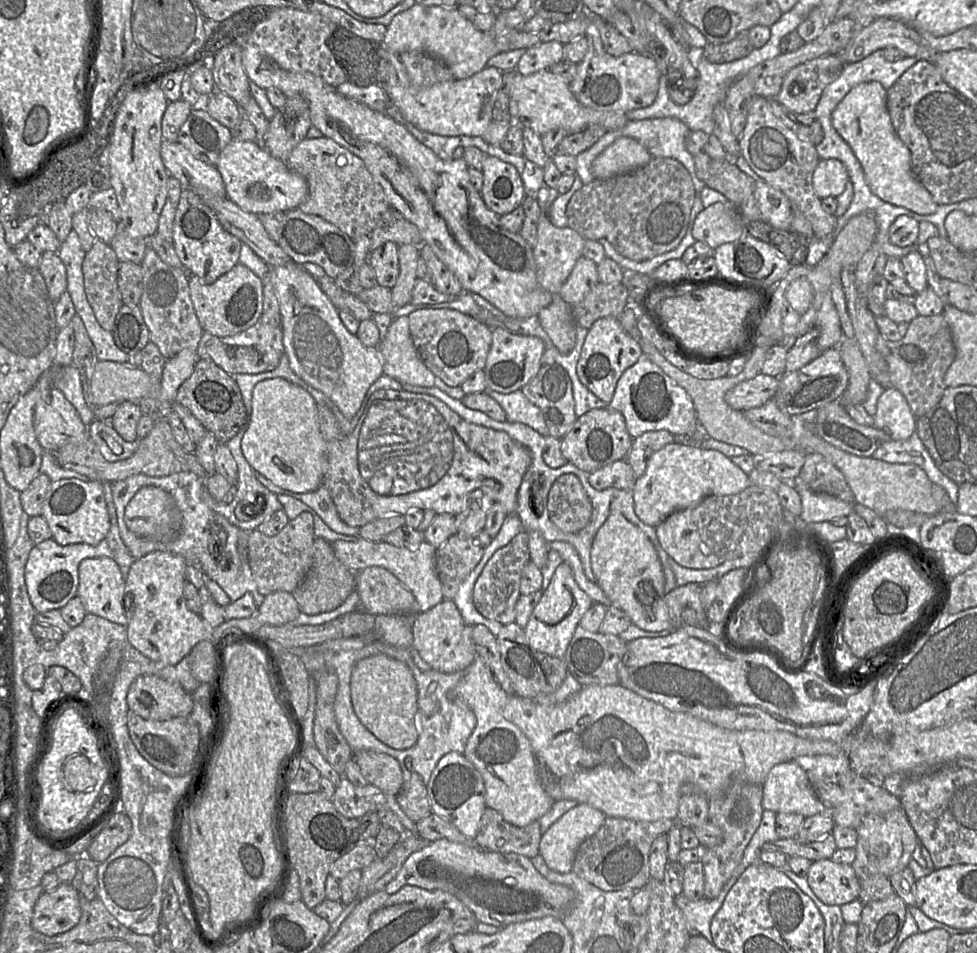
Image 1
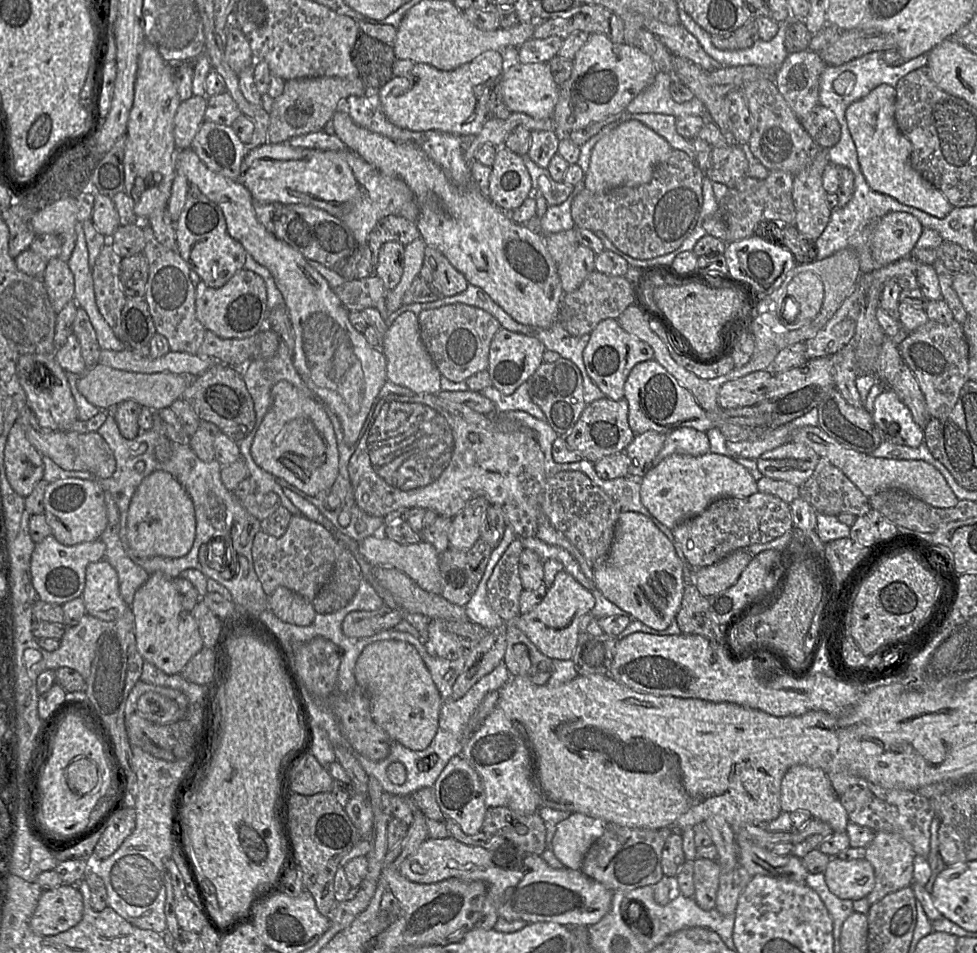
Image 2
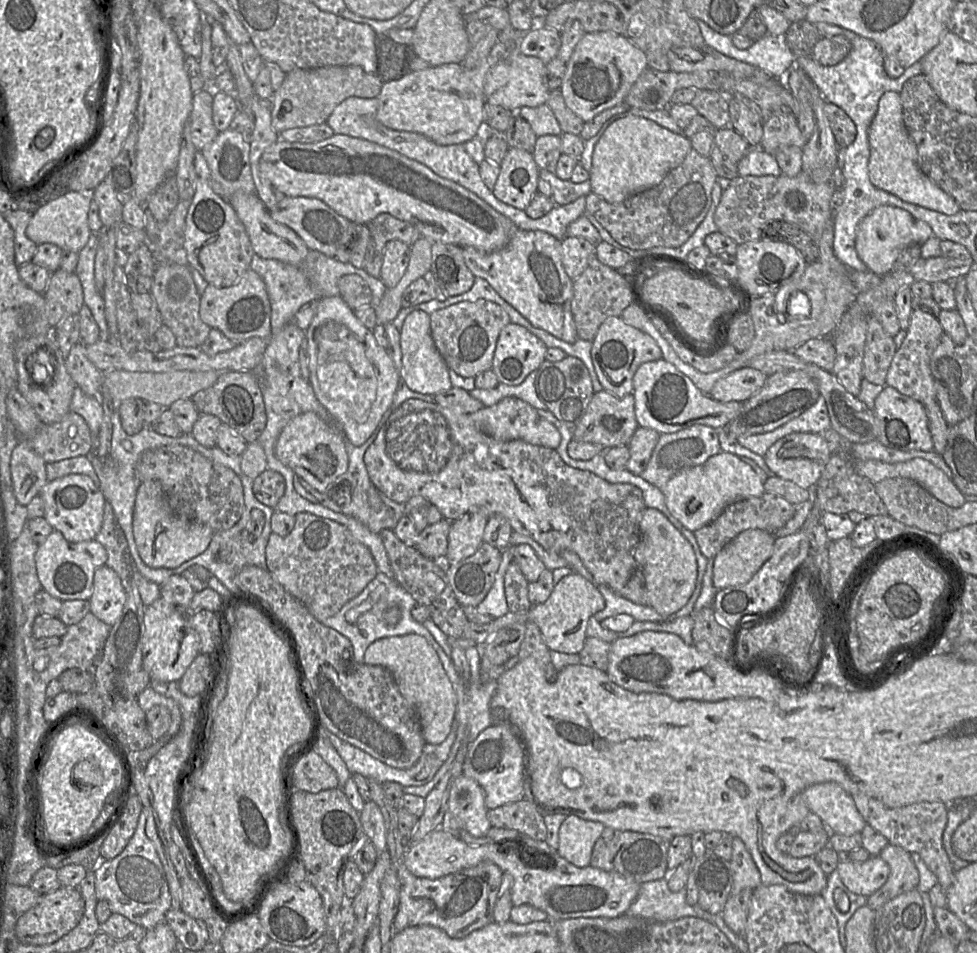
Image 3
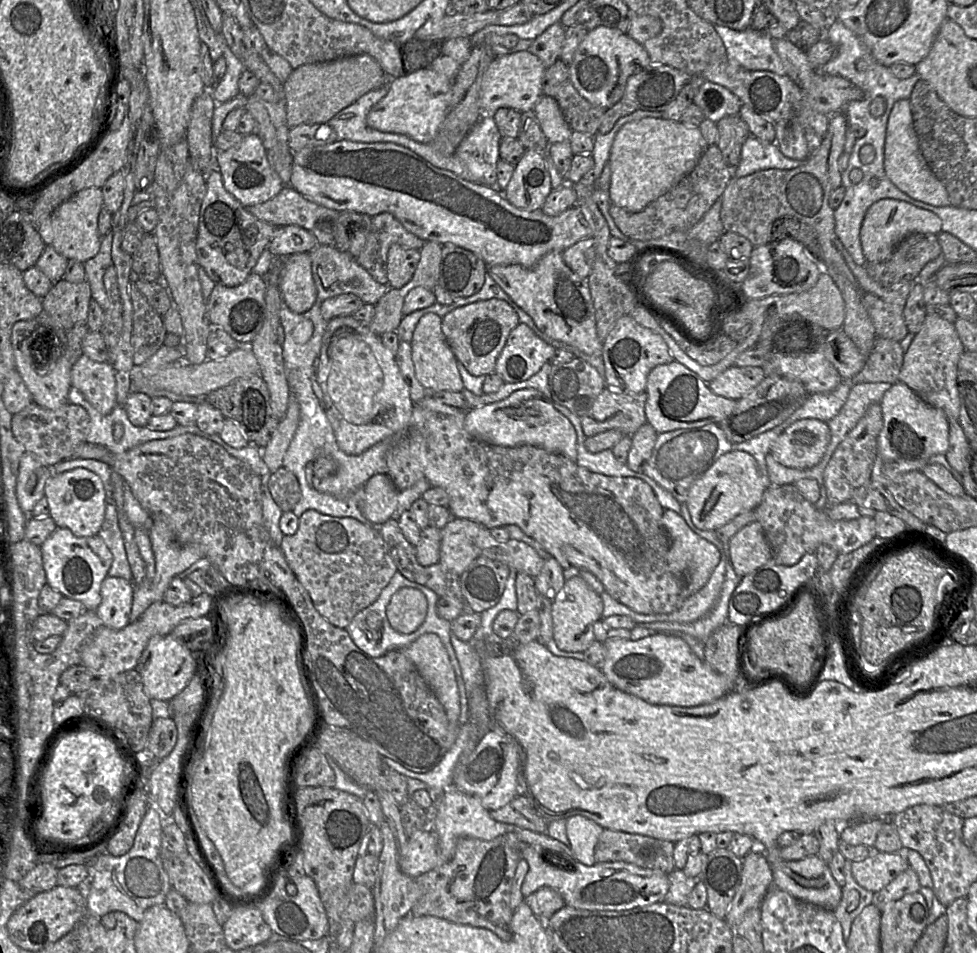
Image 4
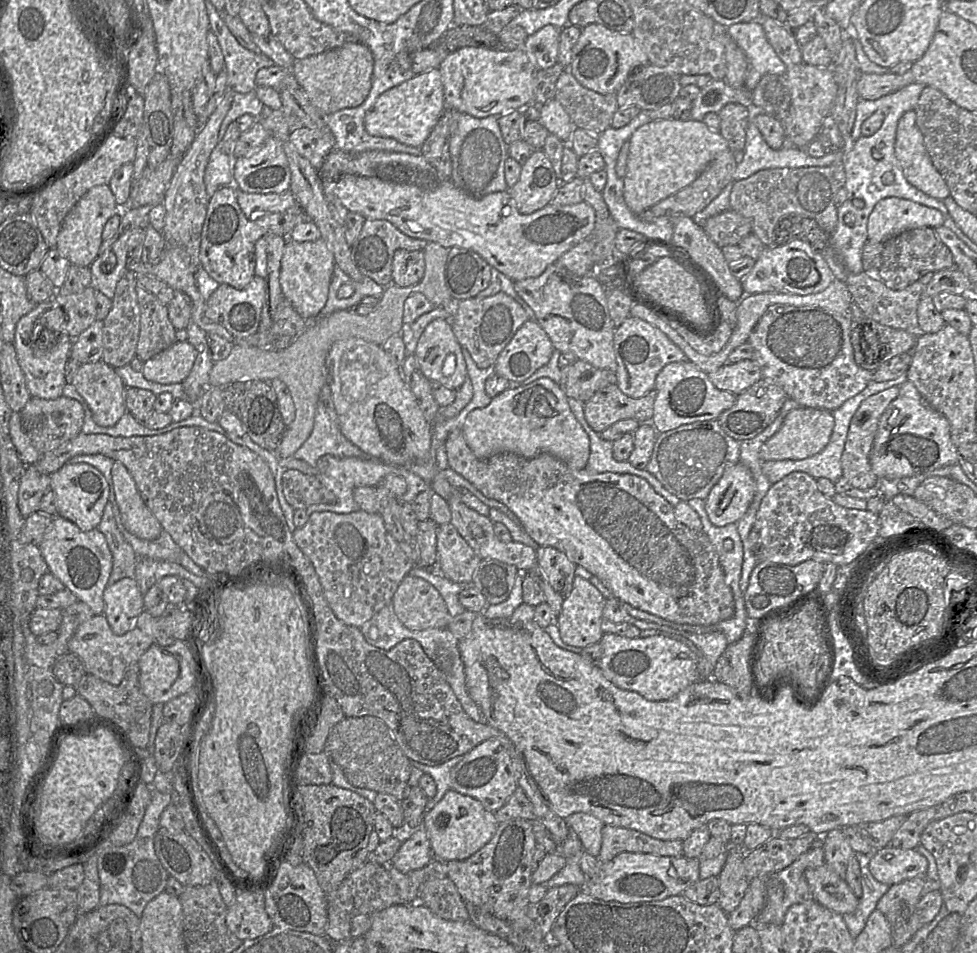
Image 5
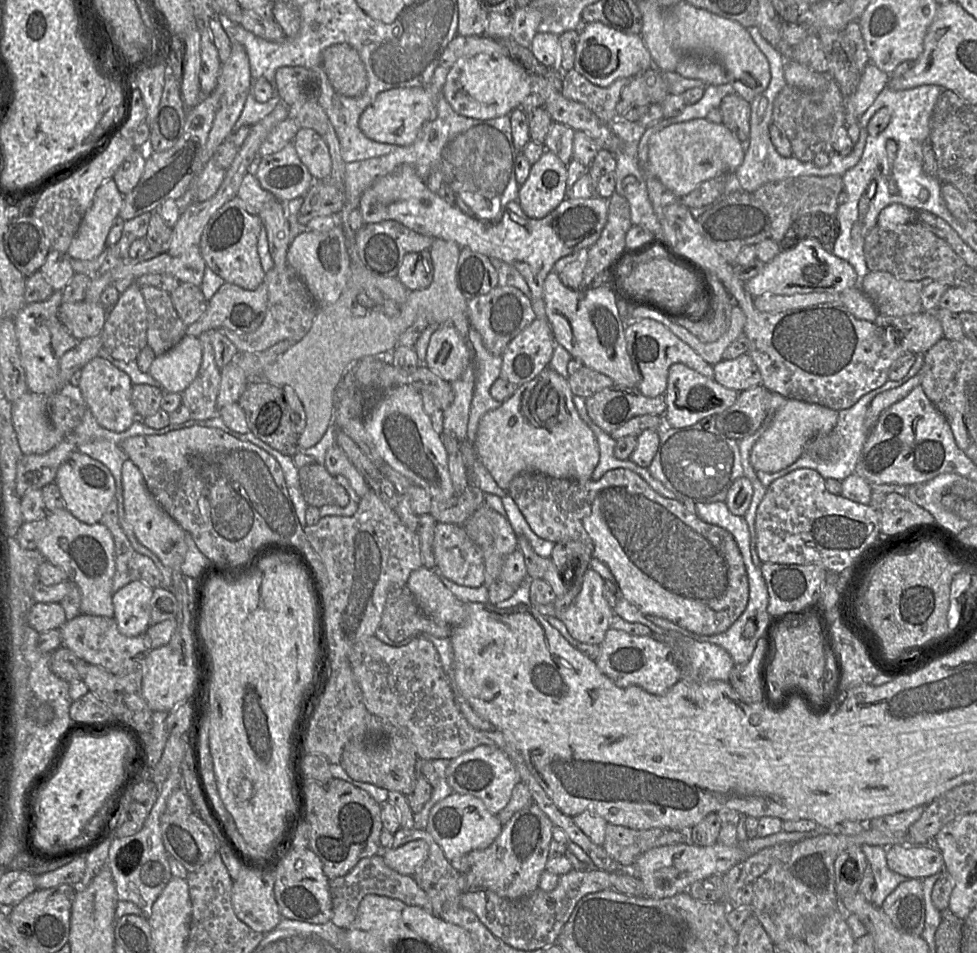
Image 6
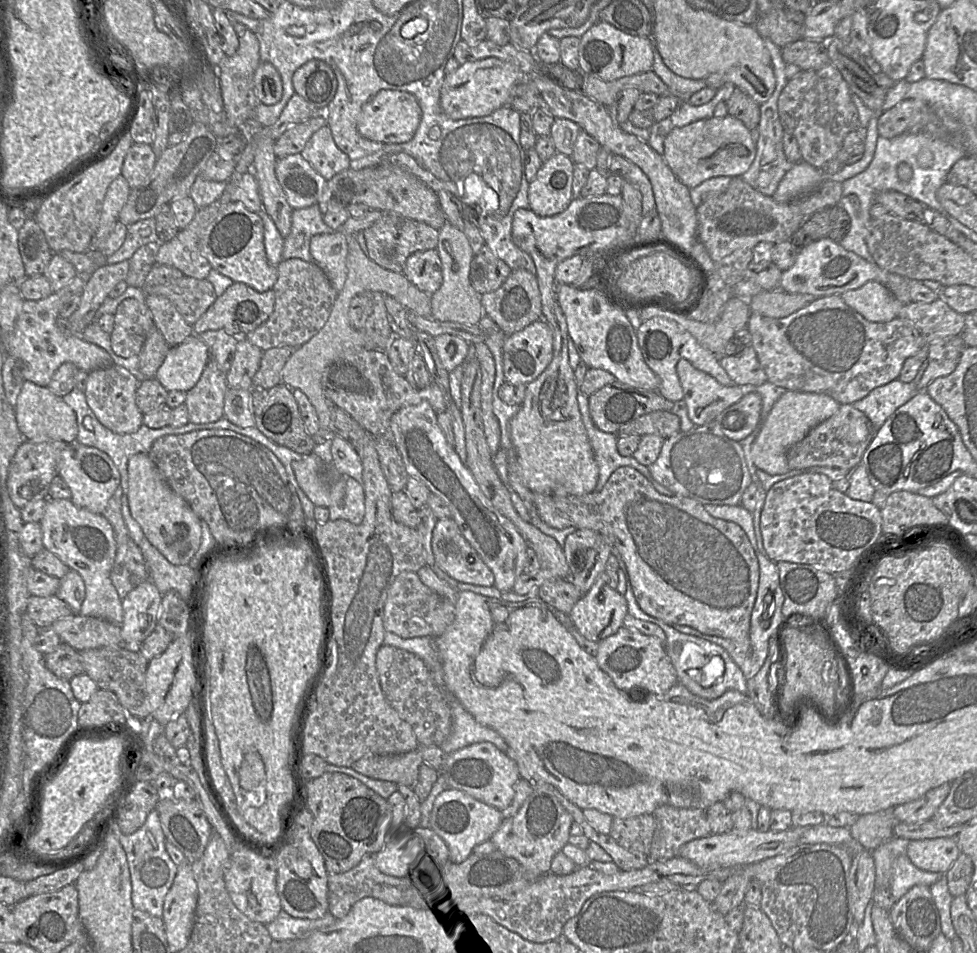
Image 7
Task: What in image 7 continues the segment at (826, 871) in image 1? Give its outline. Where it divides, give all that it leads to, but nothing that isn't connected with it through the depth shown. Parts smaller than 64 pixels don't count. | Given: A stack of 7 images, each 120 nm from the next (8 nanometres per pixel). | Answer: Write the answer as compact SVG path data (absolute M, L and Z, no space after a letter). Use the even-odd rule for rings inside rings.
M956 837L910 841L905 855L920 870L945 874L960 855Z

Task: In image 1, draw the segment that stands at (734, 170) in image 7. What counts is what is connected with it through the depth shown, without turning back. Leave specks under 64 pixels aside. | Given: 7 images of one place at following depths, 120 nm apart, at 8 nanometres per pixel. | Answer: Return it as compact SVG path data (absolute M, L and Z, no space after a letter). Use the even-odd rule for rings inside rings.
M619 137L592 162L594 179L607 179L635 171L653 157L636 139Z

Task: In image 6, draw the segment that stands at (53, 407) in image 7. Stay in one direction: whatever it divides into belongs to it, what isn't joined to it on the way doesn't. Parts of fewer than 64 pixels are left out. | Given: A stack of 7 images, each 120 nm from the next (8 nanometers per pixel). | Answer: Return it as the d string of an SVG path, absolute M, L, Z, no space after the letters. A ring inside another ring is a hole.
M27 391L12 403L12 423L23 455L45 454L65 438L49 420L47 398Z

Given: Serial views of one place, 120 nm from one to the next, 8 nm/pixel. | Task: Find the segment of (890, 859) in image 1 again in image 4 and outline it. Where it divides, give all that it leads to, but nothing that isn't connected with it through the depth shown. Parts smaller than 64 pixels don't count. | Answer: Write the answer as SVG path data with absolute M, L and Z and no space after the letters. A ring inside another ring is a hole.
M909 866L883 889L874 893L871 904L882 911L887 905L904 895L919 891L920 886L917 873Z

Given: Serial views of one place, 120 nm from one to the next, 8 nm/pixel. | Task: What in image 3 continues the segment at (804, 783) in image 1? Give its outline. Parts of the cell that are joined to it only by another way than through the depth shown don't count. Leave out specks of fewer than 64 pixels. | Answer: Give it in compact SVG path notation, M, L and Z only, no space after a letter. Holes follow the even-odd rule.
M835 782L813 784L803 791L802 797L810 812L821 818L831 834L850 836L867 825L852 796Z

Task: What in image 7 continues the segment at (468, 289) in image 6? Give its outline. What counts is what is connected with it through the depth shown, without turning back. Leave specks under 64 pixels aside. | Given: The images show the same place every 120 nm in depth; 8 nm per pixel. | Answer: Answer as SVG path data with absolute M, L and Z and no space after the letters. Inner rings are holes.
M485 244L479 250L475 250L470 263L469 277L475 291L485 294L498 289L511 272L512 269Z

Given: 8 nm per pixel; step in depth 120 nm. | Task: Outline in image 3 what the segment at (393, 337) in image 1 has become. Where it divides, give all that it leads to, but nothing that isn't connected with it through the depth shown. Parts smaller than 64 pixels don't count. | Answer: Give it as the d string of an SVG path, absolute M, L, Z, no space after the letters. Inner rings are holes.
M416 310L406 318L400 331L400 346L402 352L401 381L412 391L435 396L451 389L450 370L437 350L431 336L430 315Z

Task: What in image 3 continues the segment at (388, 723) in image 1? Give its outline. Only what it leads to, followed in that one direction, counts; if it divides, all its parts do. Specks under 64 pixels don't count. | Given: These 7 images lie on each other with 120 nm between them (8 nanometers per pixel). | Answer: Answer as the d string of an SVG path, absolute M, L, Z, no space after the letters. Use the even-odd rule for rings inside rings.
M418 635L388 637L370 644L363 663L386 668L398 689L415 711L426 744L442 743L451 730L457 708L456 692L442 666L435 649Z

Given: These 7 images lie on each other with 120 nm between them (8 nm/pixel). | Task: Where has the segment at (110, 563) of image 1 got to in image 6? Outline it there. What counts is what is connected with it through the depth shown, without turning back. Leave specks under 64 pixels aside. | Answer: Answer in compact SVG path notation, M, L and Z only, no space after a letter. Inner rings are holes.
M134 580L113 593L113 618L120 634L127 637L145 634L150 625L152 594L153 588Z

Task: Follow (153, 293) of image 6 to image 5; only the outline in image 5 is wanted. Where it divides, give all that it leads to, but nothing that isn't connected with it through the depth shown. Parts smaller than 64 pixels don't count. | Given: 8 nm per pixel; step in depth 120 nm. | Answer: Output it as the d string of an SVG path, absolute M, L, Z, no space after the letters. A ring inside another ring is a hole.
M136 284L140 310L140 331L136 358L145 362L176 342L176 329L168 317L168 307L141 284Z

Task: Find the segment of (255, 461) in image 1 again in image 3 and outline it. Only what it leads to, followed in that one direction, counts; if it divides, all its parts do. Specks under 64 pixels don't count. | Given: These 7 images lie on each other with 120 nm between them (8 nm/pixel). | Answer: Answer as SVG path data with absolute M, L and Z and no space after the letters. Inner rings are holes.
M313 412L297 415L283 428L274 447L278 460L311 488L324 492L348 469L344 435Z

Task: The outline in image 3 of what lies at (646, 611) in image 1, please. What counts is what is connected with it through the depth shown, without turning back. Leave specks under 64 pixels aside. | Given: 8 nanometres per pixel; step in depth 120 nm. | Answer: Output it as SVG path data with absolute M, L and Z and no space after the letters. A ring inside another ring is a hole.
M646 508L640 522L641 538L634 558L636 570L618 594L639 605L652 607L663 620L670 619L692 596L697 584L697 559L690 542L665 514Z

